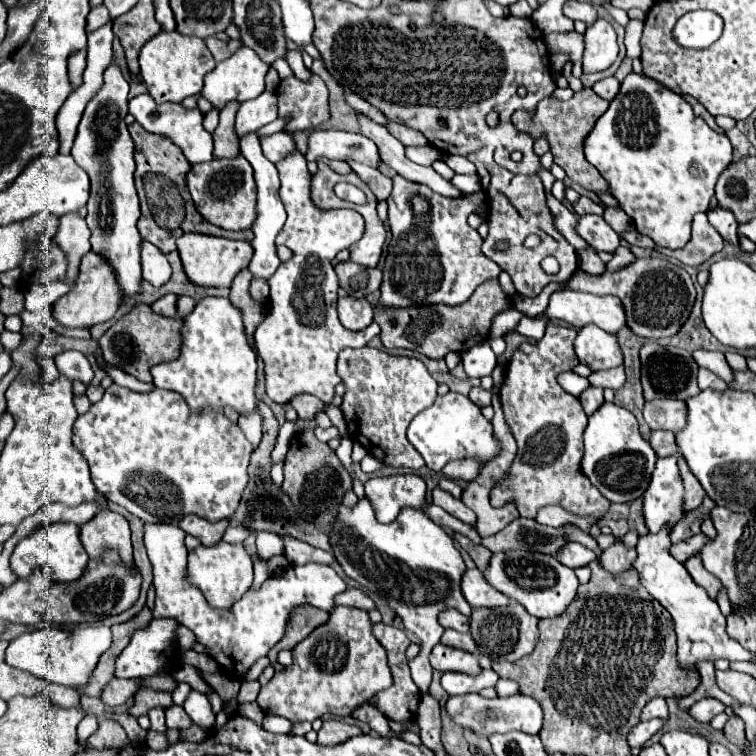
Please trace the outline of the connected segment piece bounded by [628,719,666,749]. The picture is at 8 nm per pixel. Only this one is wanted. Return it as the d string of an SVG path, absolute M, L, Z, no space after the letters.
M650 719L644 723L638 723L636 727L632 727L632 731L628 733L628 745L634 747L644 747L644 743L666 723L666 719Z

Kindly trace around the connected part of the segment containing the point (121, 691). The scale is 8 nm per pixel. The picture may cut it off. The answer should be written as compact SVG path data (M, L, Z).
M112 679L104 687L104 693L100 693L100 699L108 707L128 703L134 697L138 685L140 685L140 679Z

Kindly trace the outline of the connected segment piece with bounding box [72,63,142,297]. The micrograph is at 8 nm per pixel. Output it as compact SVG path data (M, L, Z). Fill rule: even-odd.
M110 63L108 69L104 71L104 87L88 103L82 115L82 121L78 125L78 135L72 147L72 157L90 177L90 199L86 205L88 207L86 223L92 231L92 237L90 237L92 249L96 253L102 253L108 261L112 261L112 267L118 275L118 283L124 289L124 297L134 297L140 291L140 281L142 281L142 269L140 269L142 237L136 229L136 221L140 219L140 207L138 207L138 195L134 187L134 143L124 123L126 113L128 113L128 81L122 77L120 69L114 63Z

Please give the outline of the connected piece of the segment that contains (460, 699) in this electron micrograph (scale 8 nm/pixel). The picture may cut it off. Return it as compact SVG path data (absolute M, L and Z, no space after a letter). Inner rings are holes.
M478 693L472 695L458 695L450 697L446 703L448 715L462 727L468 727L480 735L492 735L492 733L508 733L508 731L524 731L530 735L540 733L542 729L542 707L538 701L526 695L512 695L512 697L494 697L486 699Z

